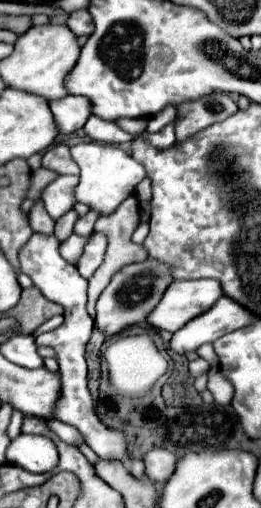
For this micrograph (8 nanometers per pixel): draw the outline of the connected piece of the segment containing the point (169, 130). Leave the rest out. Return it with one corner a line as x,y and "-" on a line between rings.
168,123
162,131
158,131
158,133
144,133
144,135
146,135
146,139
148,139
154,147
158,147
158,149
168,149
168,147
174,145
174,139
176,139
176,135
174,135
174,125
176,125
176,123

